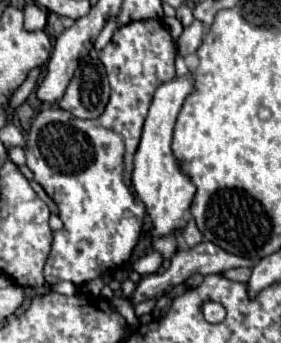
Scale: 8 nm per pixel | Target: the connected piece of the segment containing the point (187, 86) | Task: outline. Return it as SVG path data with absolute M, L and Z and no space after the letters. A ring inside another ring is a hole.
M193 76L175 78L175 80L165 82L157 88L153 102L151 102L151 108L149 108L149 114L145 118L139 148L135 152L131 182L133 182L137 198L145 204L147 216L151 218L151 224L153 224L151 236L153 238L163 238L163 236L169 236L177 230L183 230L187 226L185 214L187 214L191 200L195 196L195 186L189 182L189 176L185 176L179 170L177 160L171 152L173 126L175 126L177 114L185 102L185 98L191 92L193 92Z

